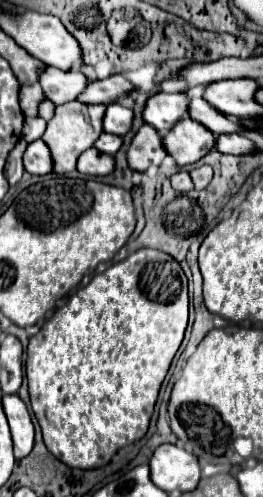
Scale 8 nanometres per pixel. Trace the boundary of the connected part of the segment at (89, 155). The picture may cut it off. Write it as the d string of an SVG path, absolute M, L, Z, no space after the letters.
M88 148L78 160L78 172L88 176L108 176L116 170L116 162L112 156L98 152L96 148Z

